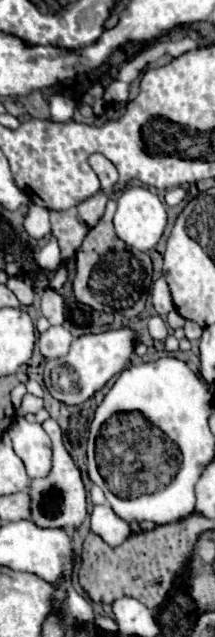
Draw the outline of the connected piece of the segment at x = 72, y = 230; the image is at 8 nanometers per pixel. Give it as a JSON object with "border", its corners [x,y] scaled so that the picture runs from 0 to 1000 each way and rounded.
{"border":[[[353,327],[288,330],[288,333],[233,333],[233,349],[242,349],[242,367],[279,380],[288,392],[288,408],[316,408],[344,402],[381,383],[381,377],[409,367],[409,355],[363,342]]]}

